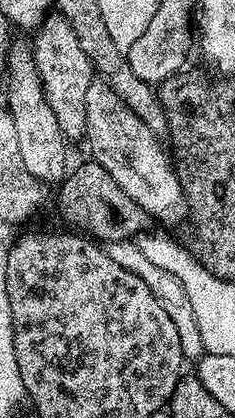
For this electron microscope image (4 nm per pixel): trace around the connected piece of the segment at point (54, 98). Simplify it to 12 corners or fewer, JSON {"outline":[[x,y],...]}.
{"outline":[[42,20],[33,57],[59,130],[81,140],[95,79],[75,30]]}

